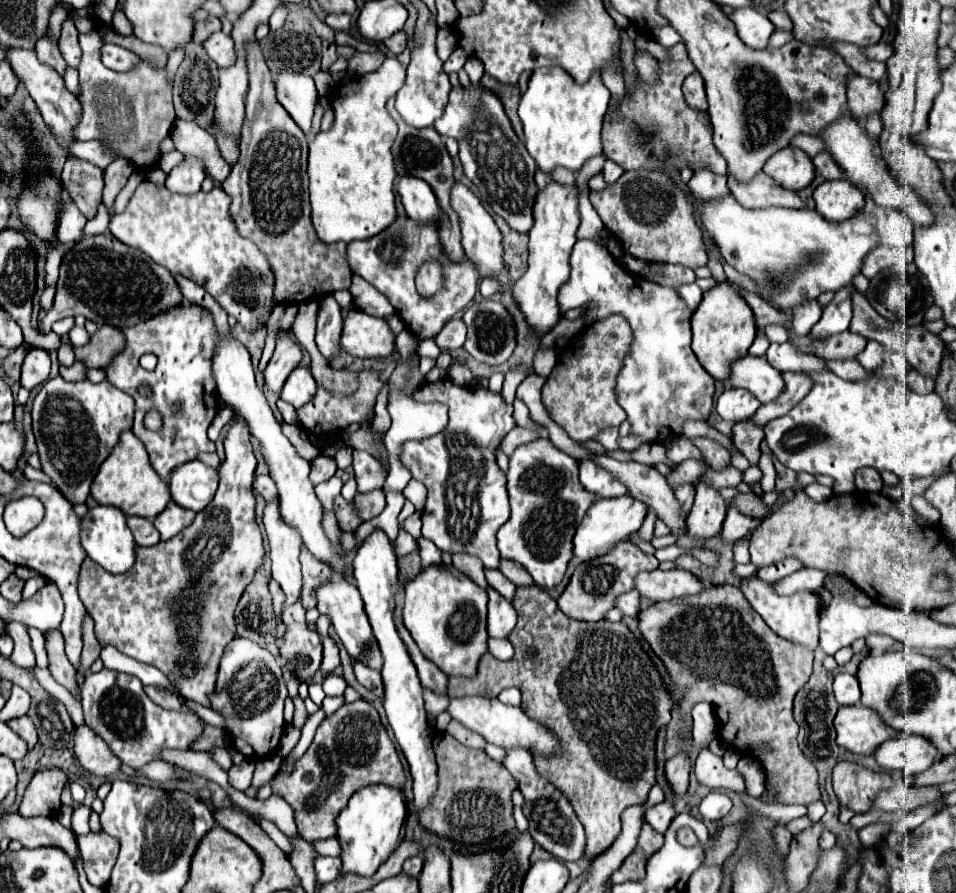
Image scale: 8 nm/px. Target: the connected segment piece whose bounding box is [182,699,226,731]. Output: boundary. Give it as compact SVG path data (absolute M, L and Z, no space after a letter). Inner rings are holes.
M182 699L186 705L192 705L194 709L196 709L196 713L208 723L208 725L214 725L214 727L220 727L222 731L226 731L226 723L224 723L224 717L220 715L220 713L216 713L214 709L208 709L208 707L202 707L202 705L196 705L196 703L192 703L192 701L188 701L188 699Z

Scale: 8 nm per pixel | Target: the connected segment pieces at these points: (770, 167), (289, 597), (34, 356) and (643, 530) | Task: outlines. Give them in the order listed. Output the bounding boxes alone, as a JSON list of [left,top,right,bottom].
[[766,145,816,191],[264,501,302,609],[20,349,50,391],[638,511,658,541]]

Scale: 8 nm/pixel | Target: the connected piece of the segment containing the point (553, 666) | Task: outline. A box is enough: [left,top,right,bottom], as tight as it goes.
[448,585,672,859]

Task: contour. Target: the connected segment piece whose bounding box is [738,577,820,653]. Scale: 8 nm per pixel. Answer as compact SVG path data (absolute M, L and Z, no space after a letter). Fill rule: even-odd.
M748 577L748 579L740 579L738 589L742 591L742 595L748 599L748 603L752 605L752 609L766 621L766 625L780 635L786 641L798 643L806 649L810 649L812 653L818 647L818 639L820 639L820 605L818 605L818 595L812 591L798 591L794 595L778 595L774 589L774 583L764 581L760 577Z

